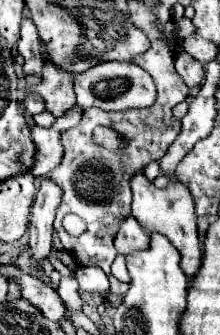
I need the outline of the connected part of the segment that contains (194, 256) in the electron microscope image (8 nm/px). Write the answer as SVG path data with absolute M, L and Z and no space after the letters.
M136 172L130 178L130 188L132 188L132 216L144 226L144 230L150 232L160 232L172 244L180 250L182 254L182 268L186 270L188 278L192 278L200 266L202 260L202 250L200 250L200 240L198 240L198 228L196 228L196 212L194 212L194 198L186 184L182 184L178 178L170 176L170 182L166 188L158 190L146 176L144 172Z

